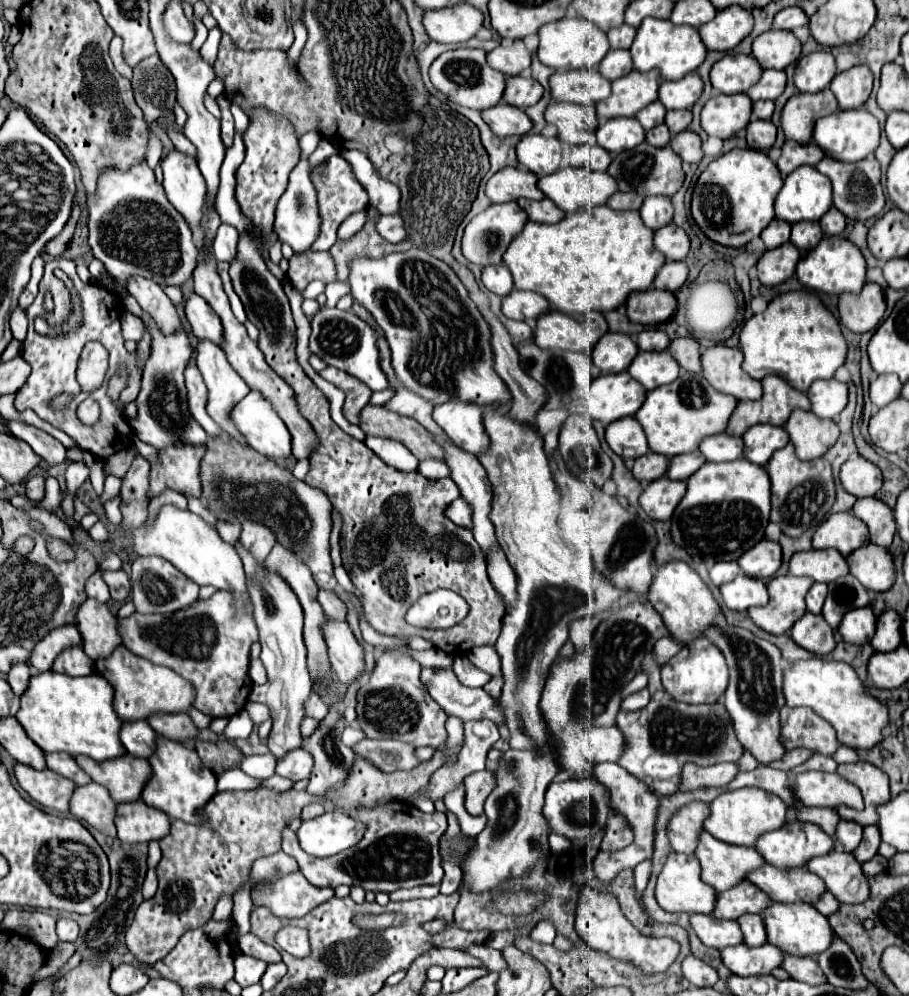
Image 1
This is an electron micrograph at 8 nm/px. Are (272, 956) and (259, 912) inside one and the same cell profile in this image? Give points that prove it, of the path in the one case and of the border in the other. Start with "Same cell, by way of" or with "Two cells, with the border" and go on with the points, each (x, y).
Two cells, with the border (251, 932), (256, 937), (259, 937), (262, 941), (265, 941), (268, 945), (277, 946)

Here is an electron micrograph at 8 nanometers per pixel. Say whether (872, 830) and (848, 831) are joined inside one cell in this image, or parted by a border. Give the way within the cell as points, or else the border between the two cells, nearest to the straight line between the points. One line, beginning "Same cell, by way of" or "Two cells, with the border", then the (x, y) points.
Two cells, with the border (852, 852), (854, 851), (854, 849), (857, 849), (858, 845), (861, 843), (864, 827)

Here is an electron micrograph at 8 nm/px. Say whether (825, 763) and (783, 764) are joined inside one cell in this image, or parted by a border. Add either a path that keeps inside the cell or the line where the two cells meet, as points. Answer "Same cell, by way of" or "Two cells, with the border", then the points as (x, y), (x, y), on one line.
Two cells, with the border (790, 774), (791, 770), (794, 767), (802, 765), (802, 763), (808, 761), (808, 759), (813, 757), (816, 753)

